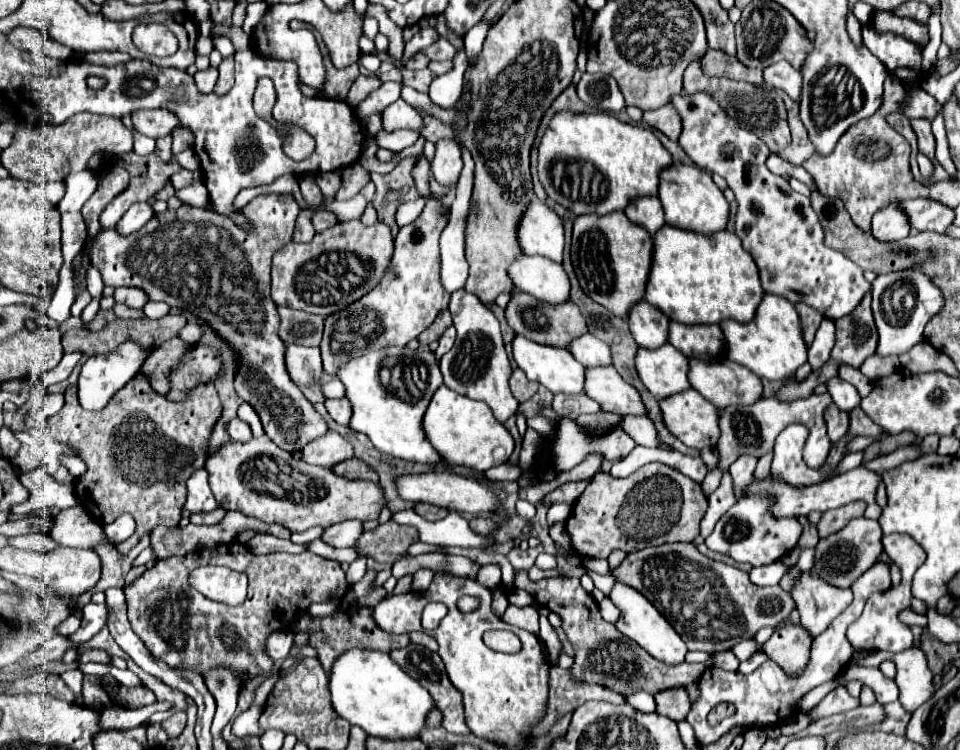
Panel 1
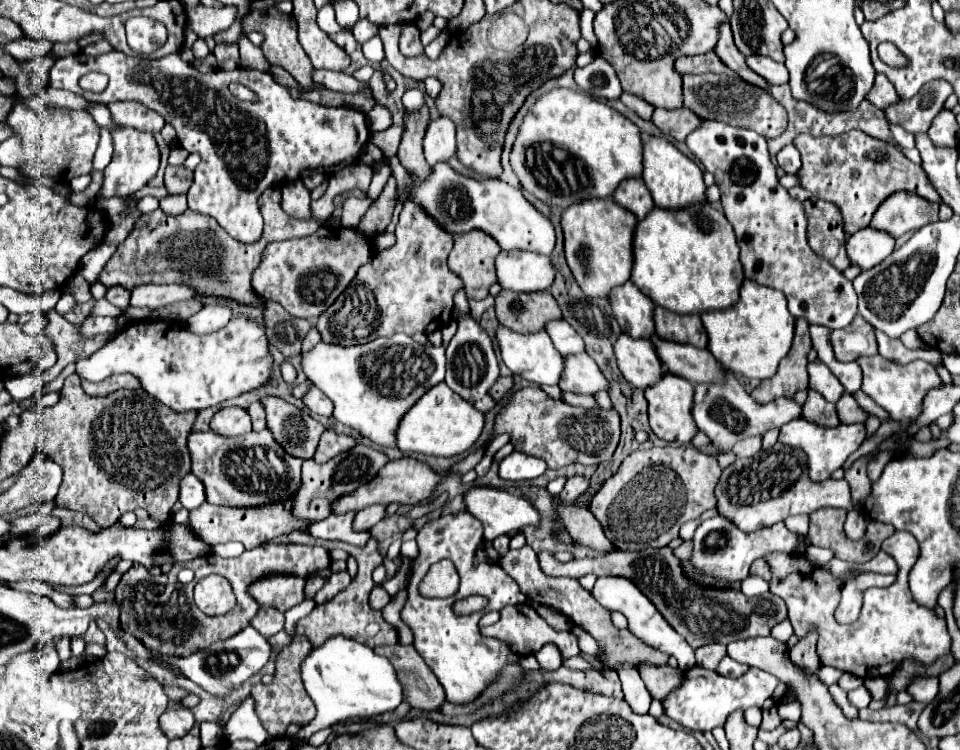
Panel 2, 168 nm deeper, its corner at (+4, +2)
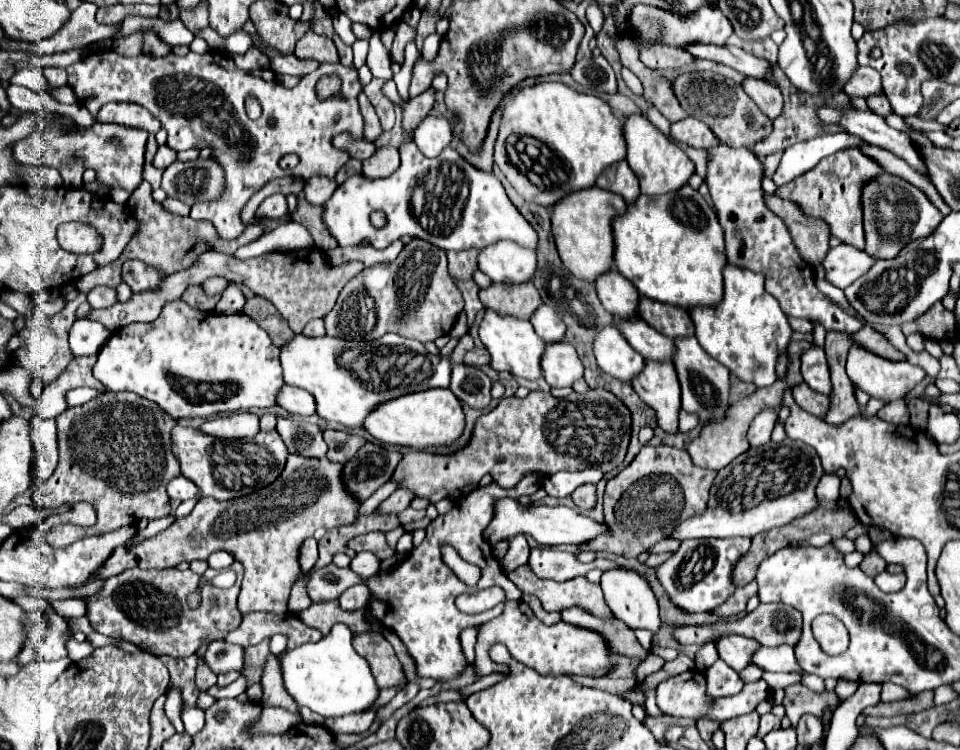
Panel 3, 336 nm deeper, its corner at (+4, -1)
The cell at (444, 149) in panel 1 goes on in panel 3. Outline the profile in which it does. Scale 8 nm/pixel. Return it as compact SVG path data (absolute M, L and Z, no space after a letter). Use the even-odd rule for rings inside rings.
M442 117L434 121L424 121L420 127L420 139L414 139L414 141L426 157L436 157L452 141L448 119Z

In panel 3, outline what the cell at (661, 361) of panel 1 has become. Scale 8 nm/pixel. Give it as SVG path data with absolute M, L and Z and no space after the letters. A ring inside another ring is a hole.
M612 325L596 333L592 349L598 367L620 381L630 381L632 375L636 375L636 371L644 367L644 357L634 351L628 341L622 339L620 331L616 331L616 327Z

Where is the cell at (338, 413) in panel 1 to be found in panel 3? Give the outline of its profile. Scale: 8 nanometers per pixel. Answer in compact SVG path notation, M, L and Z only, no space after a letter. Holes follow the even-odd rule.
M282 385L278 395L276 395L276 405L286 409L288 413L296 415L314 415L316 413L316 403L312 403L312 395L300 387L292 385Z

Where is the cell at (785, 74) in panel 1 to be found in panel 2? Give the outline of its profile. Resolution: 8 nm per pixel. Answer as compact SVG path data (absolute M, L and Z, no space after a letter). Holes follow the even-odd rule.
M748 56L746 64L756 74L760 74L768 84L788 84L788 80L790 80L788 68L784 64L780 64L780 62L768 60L766 56Z

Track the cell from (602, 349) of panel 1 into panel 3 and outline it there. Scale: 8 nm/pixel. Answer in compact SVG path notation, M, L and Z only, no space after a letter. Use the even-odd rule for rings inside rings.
M542 305L536 309L536 313L530 317L530 323L534 331L544 339L544 343L558 343L564 341L564 321L556 315L556 311L548 305Z

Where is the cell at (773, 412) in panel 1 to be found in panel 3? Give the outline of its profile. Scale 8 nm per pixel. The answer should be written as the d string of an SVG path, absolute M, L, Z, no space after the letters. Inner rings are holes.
M676 337L674 341L674 367L680 379L682 389L682 407L690 413L698 413L700 421L704 423L716 423L724 417L724 411L728 411L728 369L712 359L698 343L696 337Z

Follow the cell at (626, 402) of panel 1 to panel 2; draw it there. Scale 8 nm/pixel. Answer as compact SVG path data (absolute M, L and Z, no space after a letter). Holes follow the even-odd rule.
M576 354L564 360L564 380L560 380L560 388L564 392L576 392L576 394L598 394L600 390L608 392L610 382L600 372L598 364L588 354Z

